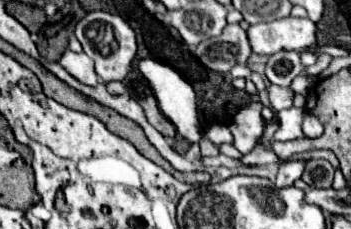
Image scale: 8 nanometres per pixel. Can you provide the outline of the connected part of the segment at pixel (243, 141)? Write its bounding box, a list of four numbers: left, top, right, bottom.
[229,101,265,155]

